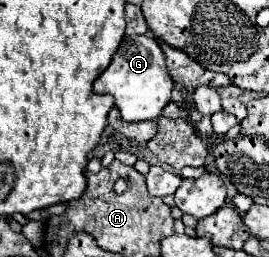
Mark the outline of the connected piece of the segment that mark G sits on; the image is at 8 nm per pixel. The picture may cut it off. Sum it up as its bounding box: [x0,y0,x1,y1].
[94,34,174,122]

